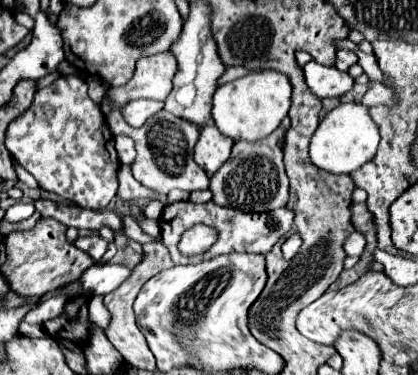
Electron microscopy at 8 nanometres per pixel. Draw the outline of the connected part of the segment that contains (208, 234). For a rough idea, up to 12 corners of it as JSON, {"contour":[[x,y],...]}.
{"contour":[[203,223],[189,227],[179,241],[181,255],[211,249],[217,231]]}

